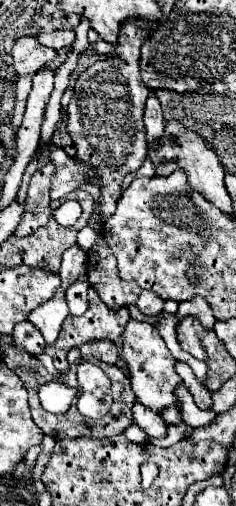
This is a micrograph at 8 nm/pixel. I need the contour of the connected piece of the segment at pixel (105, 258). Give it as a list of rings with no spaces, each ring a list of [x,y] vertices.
[[[102,233],[96,239],[96,245],[88,251],[88,283],[108,309],[122,309],[138,301],[142,289],[136,283],[126,283],[118,277],[116,257],[112,255]]]

